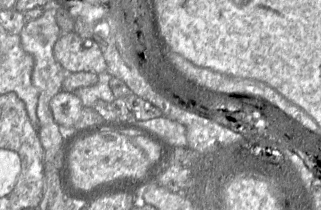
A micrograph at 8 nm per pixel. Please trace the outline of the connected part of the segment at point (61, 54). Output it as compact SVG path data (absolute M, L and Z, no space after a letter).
M62 33L53 47L53 54L65 73L106 72L103 54L94 42L84 41L77 33Z

